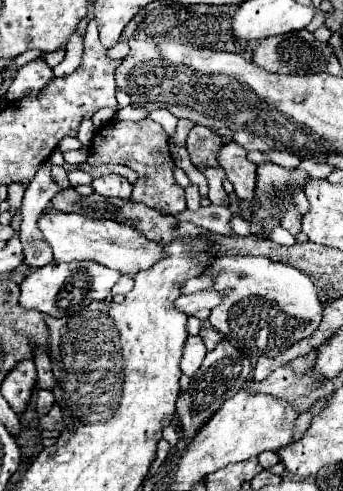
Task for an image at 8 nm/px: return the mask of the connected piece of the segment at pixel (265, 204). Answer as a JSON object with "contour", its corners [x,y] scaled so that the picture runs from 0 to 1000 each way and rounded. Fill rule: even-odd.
{"contour":[[[767,330],[749,338],[749,387],[738,432],[726,448],[726,473],[749,485],[784,485],[784,468],[819,456],[819,436],[831,432],[831,407],[854,403],[854,387],[883,387],[907,371],[895,354],[872,342],[825,342],[796,330]]]}

